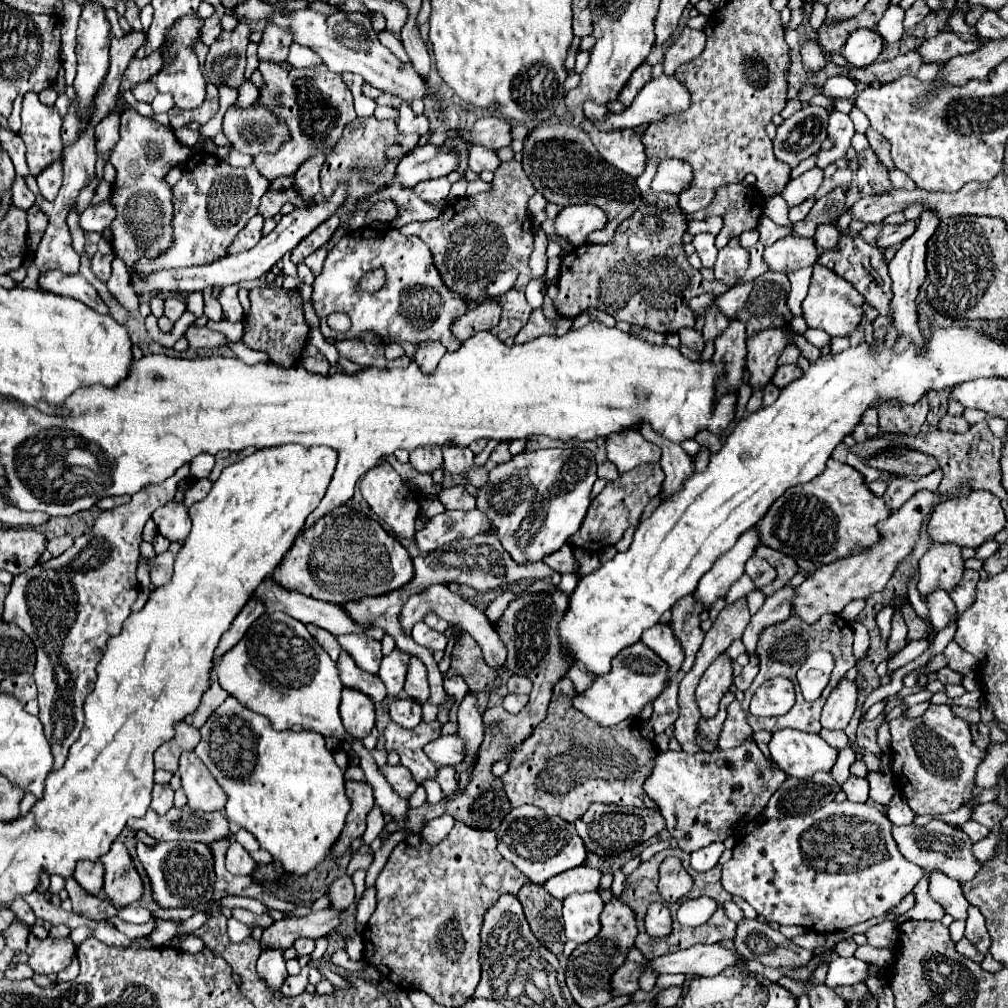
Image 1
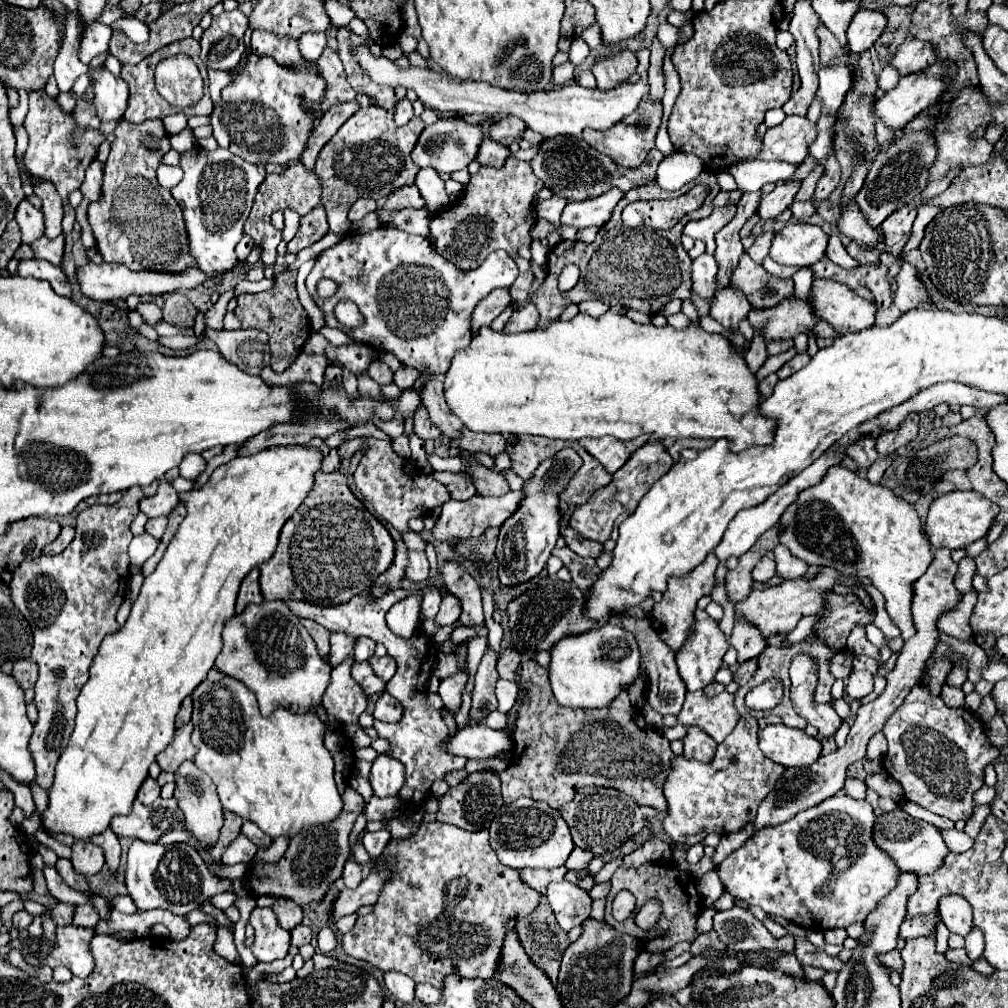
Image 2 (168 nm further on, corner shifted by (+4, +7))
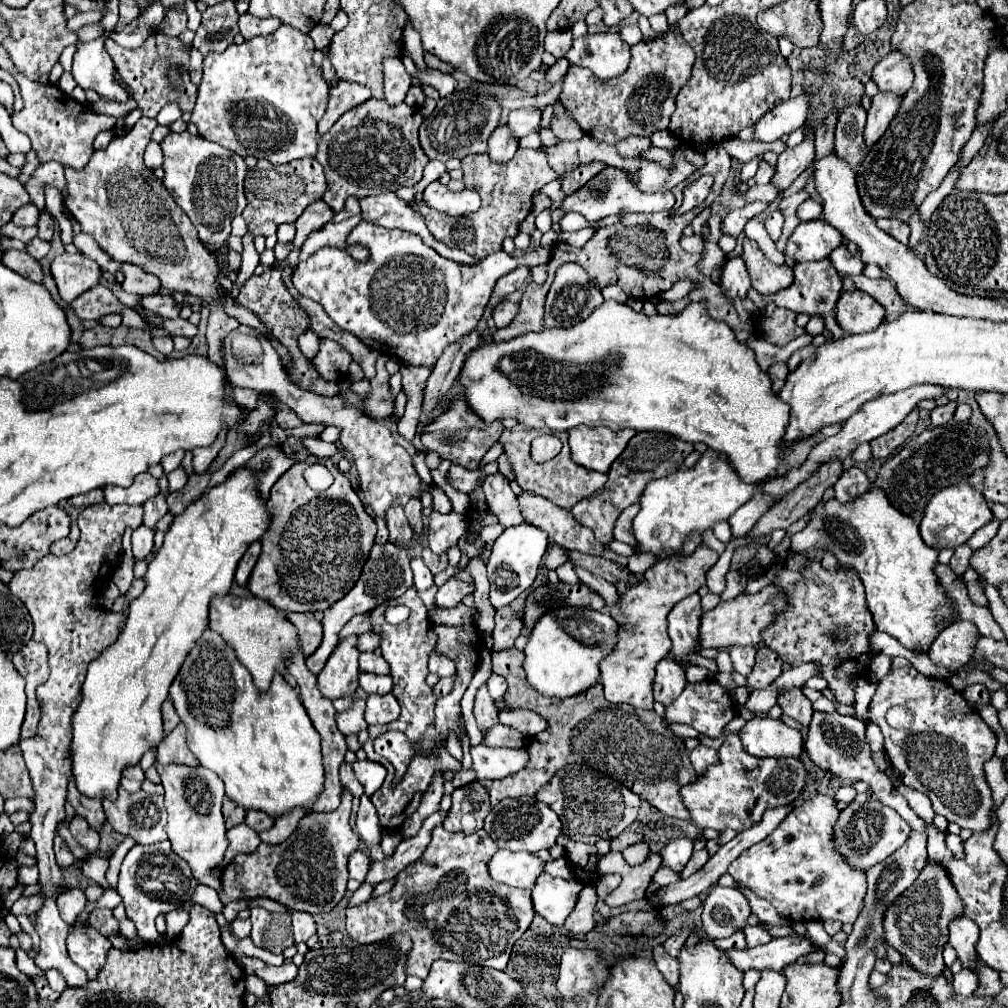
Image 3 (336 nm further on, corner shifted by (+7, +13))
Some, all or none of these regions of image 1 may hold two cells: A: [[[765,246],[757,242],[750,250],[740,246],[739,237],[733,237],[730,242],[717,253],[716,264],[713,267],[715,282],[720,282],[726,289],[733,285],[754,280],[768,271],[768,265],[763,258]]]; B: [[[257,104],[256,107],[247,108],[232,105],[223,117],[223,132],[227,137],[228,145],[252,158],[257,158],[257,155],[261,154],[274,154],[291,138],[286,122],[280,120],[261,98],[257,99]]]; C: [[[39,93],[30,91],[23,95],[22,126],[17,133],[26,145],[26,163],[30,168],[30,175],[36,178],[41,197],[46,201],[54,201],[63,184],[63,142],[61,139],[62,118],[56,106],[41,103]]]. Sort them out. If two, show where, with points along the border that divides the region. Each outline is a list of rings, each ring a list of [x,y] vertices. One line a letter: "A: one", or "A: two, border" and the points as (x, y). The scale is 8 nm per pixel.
A: two, border (749, 250), (748, 266), (737, 281), (738, 283)
B: one
C: two, border (61, 159), (49, 164), (35, 177)

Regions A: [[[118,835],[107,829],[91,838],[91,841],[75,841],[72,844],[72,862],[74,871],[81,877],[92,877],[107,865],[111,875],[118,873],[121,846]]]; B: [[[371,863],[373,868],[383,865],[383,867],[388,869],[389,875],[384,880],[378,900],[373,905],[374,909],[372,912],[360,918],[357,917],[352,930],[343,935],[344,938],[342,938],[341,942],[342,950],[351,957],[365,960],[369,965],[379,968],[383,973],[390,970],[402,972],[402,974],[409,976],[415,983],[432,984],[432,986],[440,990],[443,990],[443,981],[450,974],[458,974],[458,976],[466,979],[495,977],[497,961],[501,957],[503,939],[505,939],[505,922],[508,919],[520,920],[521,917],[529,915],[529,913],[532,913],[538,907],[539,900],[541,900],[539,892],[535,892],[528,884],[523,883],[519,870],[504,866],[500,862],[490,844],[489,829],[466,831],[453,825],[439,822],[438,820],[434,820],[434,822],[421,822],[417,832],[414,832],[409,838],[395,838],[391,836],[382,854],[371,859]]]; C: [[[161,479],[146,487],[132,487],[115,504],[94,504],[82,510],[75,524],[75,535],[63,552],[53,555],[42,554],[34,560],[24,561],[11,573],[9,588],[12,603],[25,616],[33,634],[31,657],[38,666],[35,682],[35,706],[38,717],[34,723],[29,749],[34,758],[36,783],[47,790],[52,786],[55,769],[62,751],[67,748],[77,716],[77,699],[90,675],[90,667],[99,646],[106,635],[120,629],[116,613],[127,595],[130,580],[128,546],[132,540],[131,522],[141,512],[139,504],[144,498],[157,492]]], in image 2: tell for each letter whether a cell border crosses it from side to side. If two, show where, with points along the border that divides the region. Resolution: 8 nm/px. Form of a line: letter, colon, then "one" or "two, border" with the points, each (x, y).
A: two, border (90, 841), (101, 849), (105, 864)
B: one
C: one

